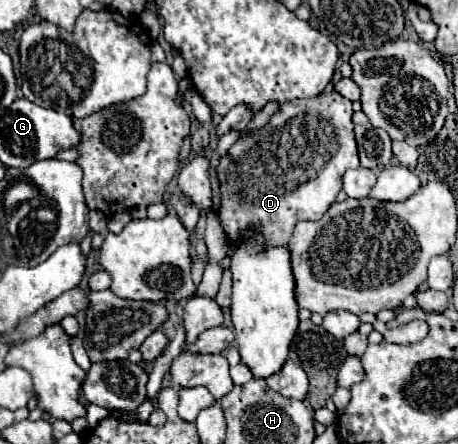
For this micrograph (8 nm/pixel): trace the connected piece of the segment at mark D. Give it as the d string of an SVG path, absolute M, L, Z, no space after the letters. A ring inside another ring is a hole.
M328 89L314 99L294 99L282 103L266 127L262 127L250 137L238 139L232 145L228 155L222 157L218 165L218 177L222 187L222 207L218 217L222 221L228 241L240 241L240 231L248 223L254 223L256 229L246 229L242 233L242 239L250 237L254 231L260 231L268 245L286 245L298 221L318 221L328 211L328 207L336 201L338 191L342 189L344 171L348 167L360 165L352 113L352 103L340 97L340 93Z

